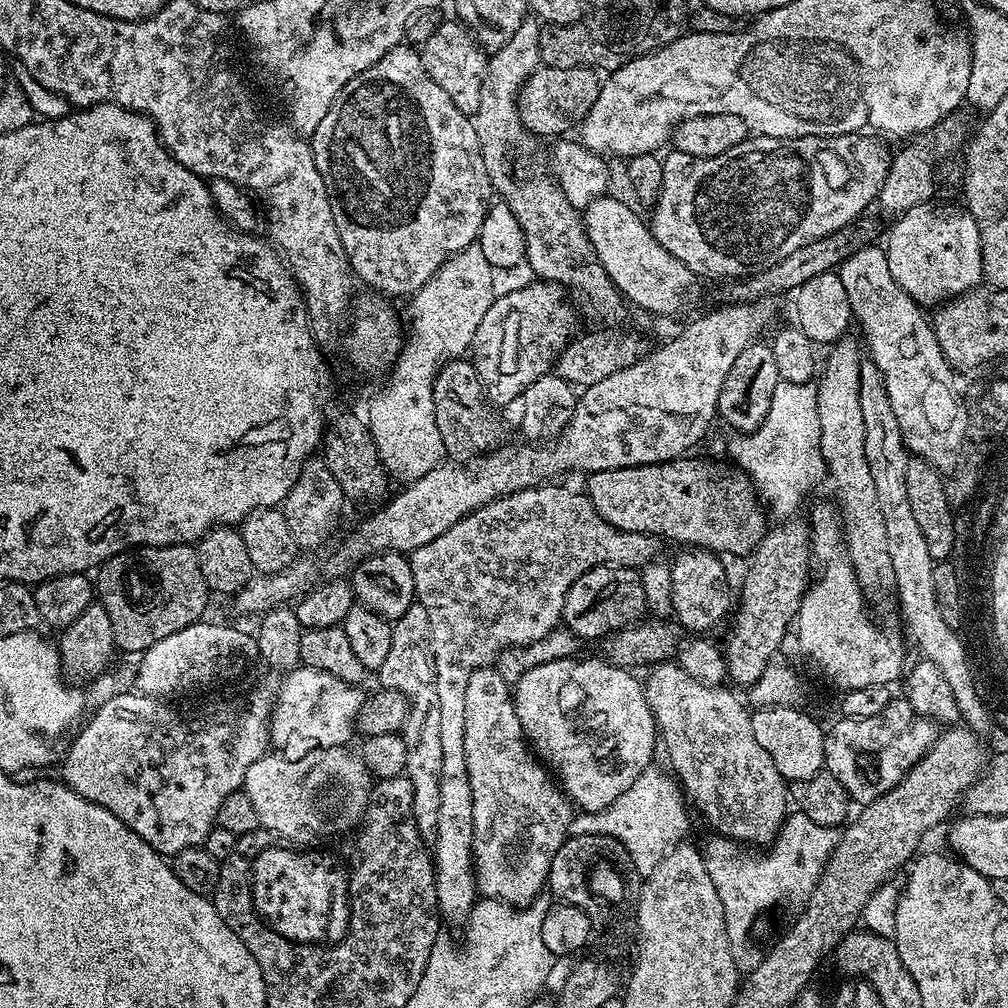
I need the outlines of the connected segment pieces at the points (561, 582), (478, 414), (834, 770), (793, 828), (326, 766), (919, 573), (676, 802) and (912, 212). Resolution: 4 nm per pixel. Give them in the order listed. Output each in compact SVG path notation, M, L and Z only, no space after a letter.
M544 482L535 488L511 492L499 500L463 516L446 534L434 538L410 554L416 600L426 606L430 618L430 638L434 650L438 719L442 733L442 774L439 782L439 810L436 834L432 838L437 902L446 919L465 919L478 898L472 866L473 800L466 774L466 682L475 668L487 668L502 650L527 646L557 631L564 615L564 595L591 568L600 564L640 566L648 555L649 537L642 532L623 532L610 526L594 510L583 491L559 488L559 483Z
M452 358L441 363L436 378L432 381L432 393L438 434L442 434L445 453L453 461L467 462L501 443L500 424L492 417L493 409L485 397L484 387L471 359Z
M893 698L882 714L871 718L840 718L824 734L824 767L828 775L838 778L857 805L869 804L886 794L912 767L932 749L938 735L938 725L927 720L910 702Z
M792 810L785 815L775 840L763 850L743 850L719 834L712 834L702 844L706 874L710 874L710 882L714 882L718 898L722 898L728 943L732 945L737 969L751 970L760 961L761 949L748 945L748 931L755 926L756 919L775 904L784 904L787 900L800 902L812 893L840 834L839 827L818 826L806 814Z
M344 746L313 747L297 760L287 760L284 754L265 754L262 759L254 761L250 770L246 770L242 790L248 795L258 813L260 828L292 846L316 846L319 845L316 844L319 840L324 840L335 832L351 833L363 821L364 811L368 809L374 777L359 755L355 751L347 752L348 750Z
M871 362L860 365L860 401L862 402L862 422L864 423L864 441L866 442L866 460L870 462L870 474L874 474L874 490L878 494L878 506L882 510L882 522L886 524L886 538L890 542L890 562L894 562L896 578L895 593L900 594L900 610L904 614L904 624L912 628L912 636L921 648L923 659L932 660L938 670L942 670L950 690L954 690L954 698L958 702L961 721L977 734L984 734L988 727L993 727L993 713L989 705L979 697L975 689L974 675L968 660L968 649L956 631L946 626L942 618L942 610L938 610L938 598L934 598L934 570L936 564L930 558L930 549L926 546L926 538L922 538L922 529L914 519L910 510L910 498L906 498L906 466L910 453L904 446L904 439L898 430L898 418L894 418L894 410L888 401L884 375L878 366Z
M649 766L645 772L634 778L634 786L618 798L609 808L601 812L581 811L570 820L570 832L574 836L585 836L597 832L599 836L612 836L630 854L637 873L653 872L664 855L685 839L688 832L688 808L684 805L685 793L679 783L667 771L659 772L656 766Z
M919 204L906 210L888 232L888 265L894 282L921 306L939 306L981 283L984 267L976 220L967 207L956 204Z

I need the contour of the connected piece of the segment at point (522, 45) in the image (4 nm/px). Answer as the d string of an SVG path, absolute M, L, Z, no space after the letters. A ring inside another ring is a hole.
M524 19L522 26L514 30L514 38L489 55L486 78L482 78L482 95L472 125L478 134L482 162L486 162L486 174L495 195L510 206L514 218L518 218L518 226L522 226L526 238L524 258L533 268L534 276L570 290L573 297L580 298L586 315L596 320L608 320L619 310L622 297L602 262L598 262L598 254L594 254L581 209L566 202L566 194L562 194L550 171L546 148L540 145L543 143L534 133L526 130L516 105L522 86L541 67L541 27L539 19Z

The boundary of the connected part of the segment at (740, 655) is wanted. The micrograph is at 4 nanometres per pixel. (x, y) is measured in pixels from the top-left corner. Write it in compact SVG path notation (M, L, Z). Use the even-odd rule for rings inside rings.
M784 522L776 529L769 531L761 540L759 547L751 553L750 561L752 565L748 568L748 573L744 576L744 585L740 588L740 605L735 605L732 620L732 633L728 636L728 645L723 645L724 660L728 663L727 679L733 685L744 684L751 686L758 682L764 675L767 664L771 662L780 651L780 643L784 640L784 635L789 635L800 607L804 591L810 583L808 576L808 540L810 544L810 528L807 523L796 524L797 522Z

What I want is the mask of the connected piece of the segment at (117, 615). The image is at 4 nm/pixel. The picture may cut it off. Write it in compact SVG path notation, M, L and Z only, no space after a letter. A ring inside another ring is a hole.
M171 544L157 548L143 546L127 552L119 552L105 560L94 572L94 592L98 602L106 606L110 614L110 626L114 626L114 642L122 653L136 652L142 654L154 642L197 623L208 608L210 593L206 578L202 578L202 566L198 566L198 554L192 544Z

